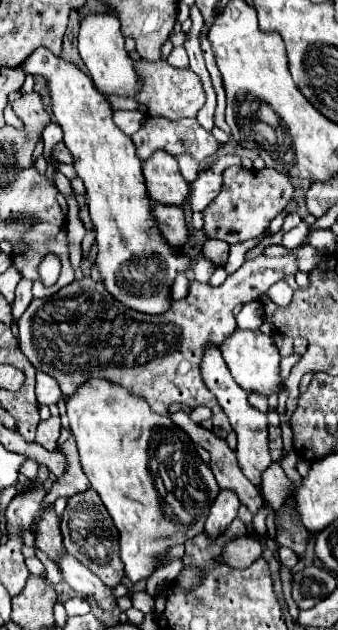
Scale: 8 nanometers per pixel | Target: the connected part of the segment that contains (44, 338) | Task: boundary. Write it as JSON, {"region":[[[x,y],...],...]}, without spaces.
{"region":[[[258,255],[228,275],[218,287],[190,281],[188,295],[180,301],[172,299],[170,309],[162,315],[146,315],[124,307],[102,283],[94,283],[92,279],[82,279],[80,283],[72,281],[46,299],[34,299],[22,313],[16,321],[20,327],[20,349],[36,369],[60,383],[64,395],[74,393],[74,389],[90,377],[102,377],[142,395],[160,415],[168,415],[172,403],[192,409],[200,405],[210,407],[214,423],[212,433],[226,439],[232,427],[200,377],[202,347],[208,341],[222,345],[236,329],[236,317],[232,313],[236,305],[254,301],[286,273],[294,275],[296,271],[294,257]]]}

